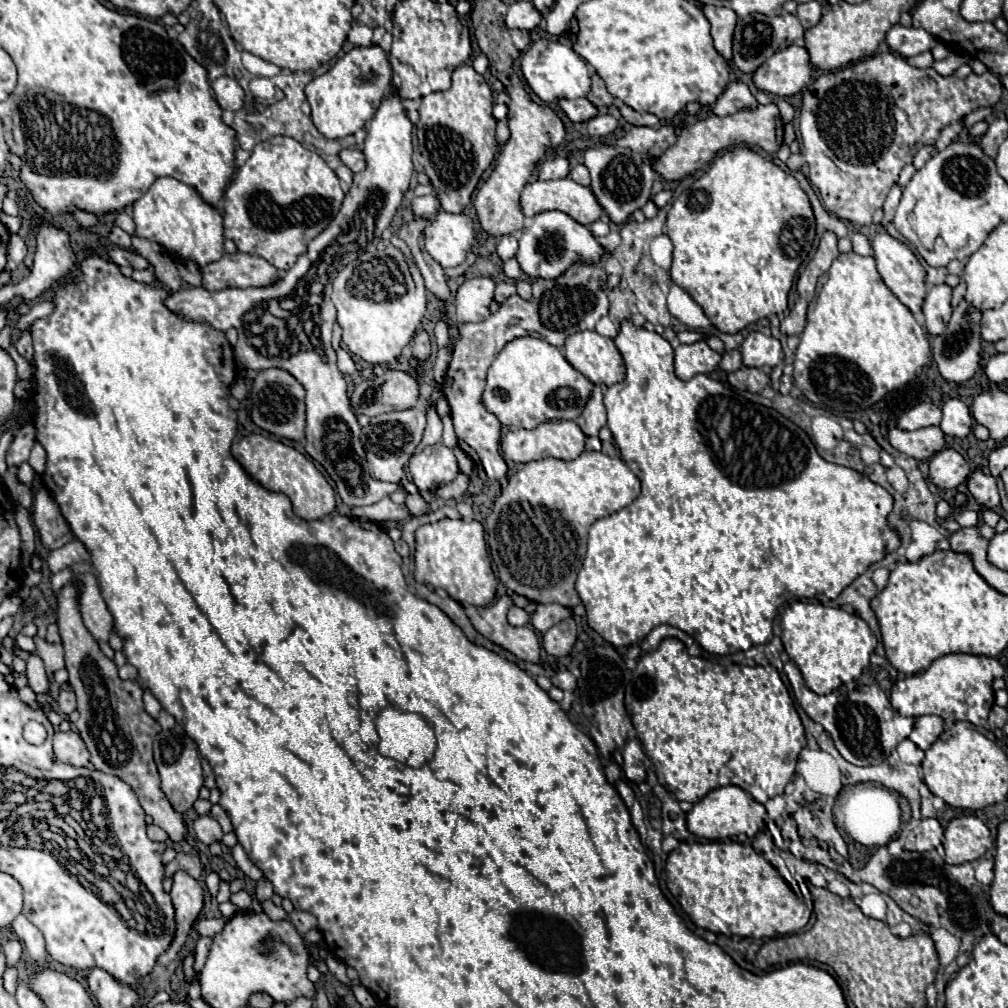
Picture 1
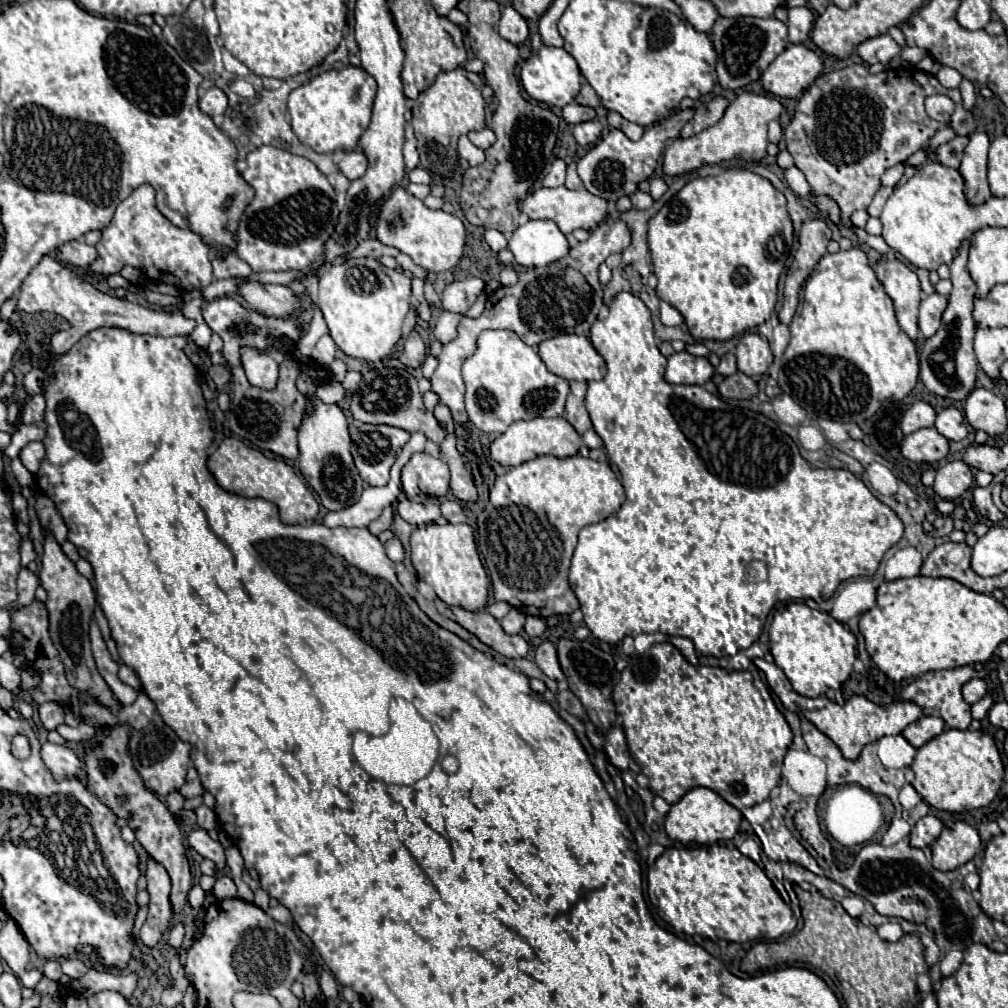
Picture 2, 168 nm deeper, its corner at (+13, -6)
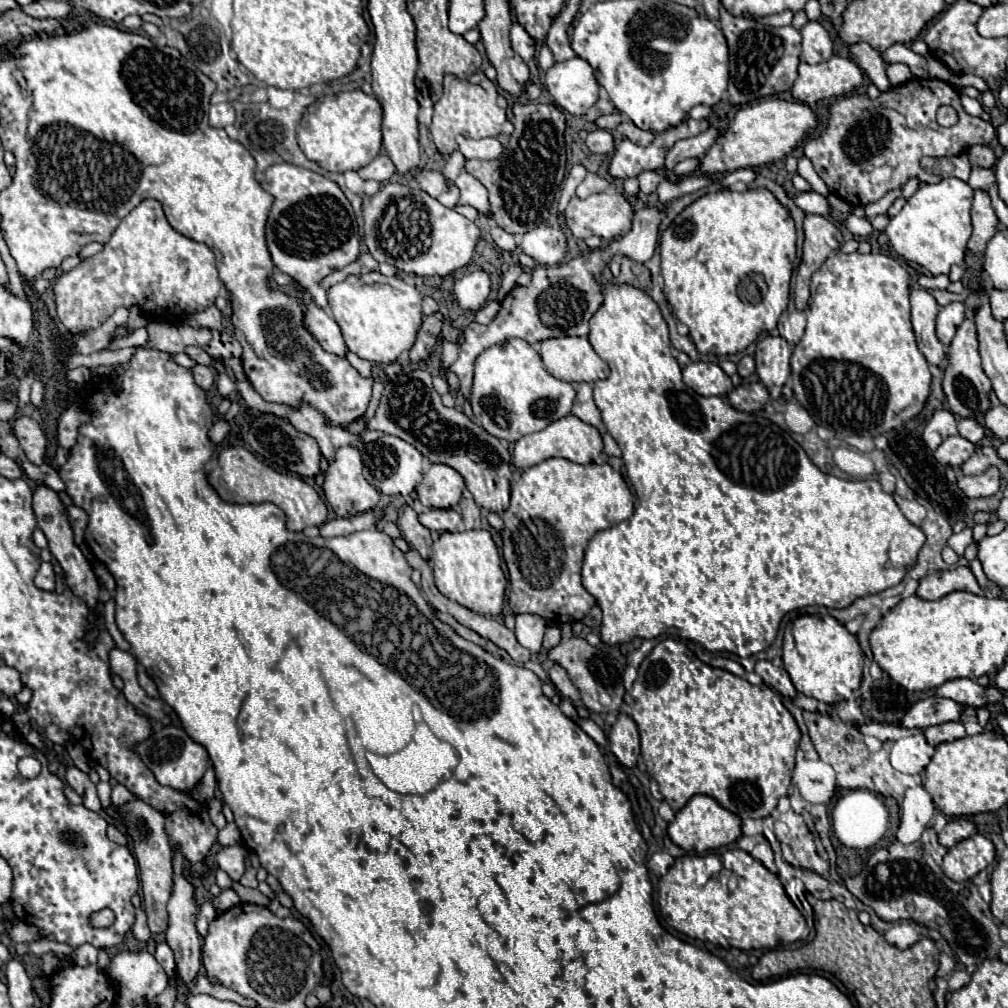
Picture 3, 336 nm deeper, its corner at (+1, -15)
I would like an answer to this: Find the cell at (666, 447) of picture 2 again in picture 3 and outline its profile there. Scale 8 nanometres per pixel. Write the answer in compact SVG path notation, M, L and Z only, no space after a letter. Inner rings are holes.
M607 283L601 287L601 295L603 295L603 303L589 323L589 343L595 349L595 353L609 365L611 373L607 379L593 383L593 395L601 411L601 419L605 423L607 433L621 447L621 458L628 480L635 487L638 501L635 502L631 519L595 533L585 549L583 585L597 599L603 611L603 623L601 623L603 643L617 645L617 643L633 641L635 637L653 639L659 635L669 635L677 639L691 639L703 645L707 651L729 651L739 657L747 657L773 645L779 623L793 609L801 609L807 605L821 605L827 609L835 609L835 607L845 609L859 597L881 593L903 581L905 573L915 565L915 559L925 543L925 533L905 519L893 495L885 493L877 479L845 481L845 479L827 475L809 461L809 457L805 455L801 445L791 437L791 433L783 431L773 421L753 413L735 411L733 407L723 403L719 397L701 397L699 393L695 393L691 387L687 387L681 381L681 369L677 365L677 359L671 353L667 323L657 303L643 289L637 289L627 283L625 285Z

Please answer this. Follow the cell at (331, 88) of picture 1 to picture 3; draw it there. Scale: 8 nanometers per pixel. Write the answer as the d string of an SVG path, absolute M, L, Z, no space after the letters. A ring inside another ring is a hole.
M347 91L347 93L337 93L337 95L327 95L323 99L317 99L313 105L309 105L307 113L301 119L301 129L297 133L297 141L301 151L309 161L315 161L323 169L331 173L345 173L345 171L359 171L375 155L381 151L381 103L373 95L365 95L363 91Z

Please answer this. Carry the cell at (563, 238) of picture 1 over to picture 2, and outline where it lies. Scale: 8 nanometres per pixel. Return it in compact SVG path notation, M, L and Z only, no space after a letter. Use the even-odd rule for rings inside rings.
M529 220L519 226L509 240L509 250L515 256L515 264L523 268L549 266L569 254L569 242L565 234L551 220Z

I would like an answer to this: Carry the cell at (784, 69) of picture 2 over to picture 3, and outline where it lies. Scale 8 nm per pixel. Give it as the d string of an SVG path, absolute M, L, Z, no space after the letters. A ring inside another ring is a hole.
M831 57L819 65L799 63L799 79L791 93L795 99L813 105L815 101L841 97L857 91L865 83L865 71L847 57Z

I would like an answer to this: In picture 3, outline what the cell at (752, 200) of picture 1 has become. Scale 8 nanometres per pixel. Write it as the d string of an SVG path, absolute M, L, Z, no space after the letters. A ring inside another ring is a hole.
M721 189L707 193L673 219L659 240L663 293L667 295L675 317L689 327L689 335L699 353L739 353L761 333L777 327L779 315L789 303L795 241L797 235L789 211L767 189L753 189L745 193Z

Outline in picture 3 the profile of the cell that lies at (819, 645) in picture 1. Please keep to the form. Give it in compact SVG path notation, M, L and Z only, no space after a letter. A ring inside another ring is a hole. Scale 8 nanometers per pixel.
M829 614L799 615L785 625L783 663L797 691L827 705L849 699L863 677L863 651L857 637Z

